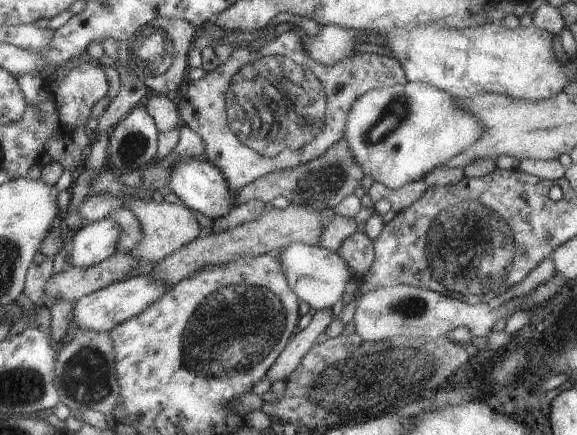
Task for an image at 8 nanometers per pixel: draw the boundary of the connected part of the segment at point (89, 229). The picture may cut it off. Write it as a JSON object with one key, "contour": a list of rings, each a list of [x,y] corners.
{"contour":[[[106,217],[79,228],[70,240],[69,267],[90,268],[113,255],[119,232],[117,224]]]}

